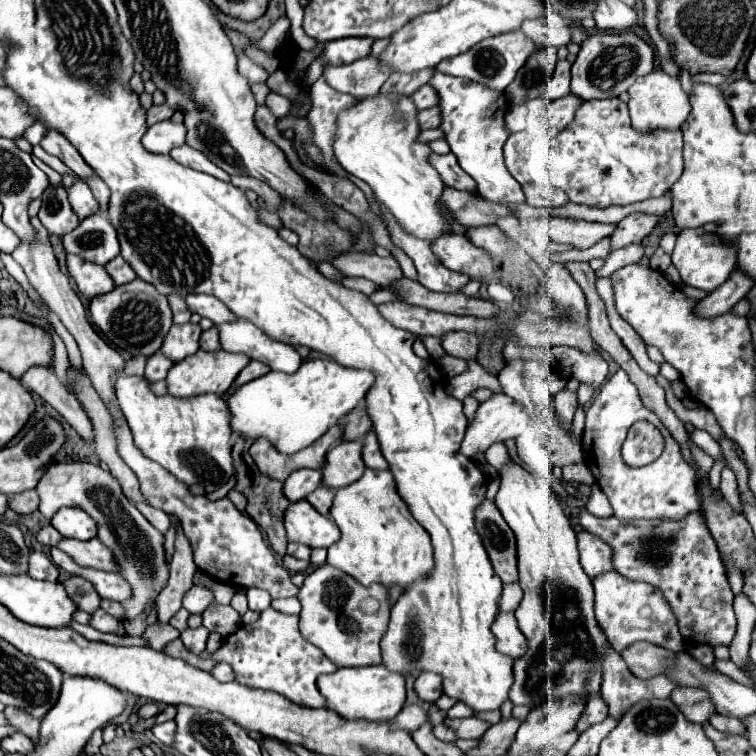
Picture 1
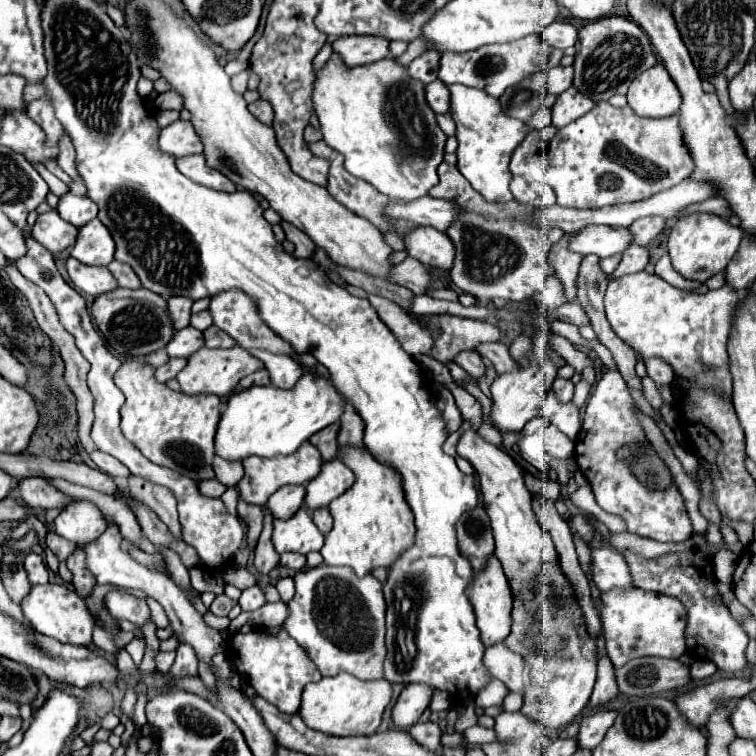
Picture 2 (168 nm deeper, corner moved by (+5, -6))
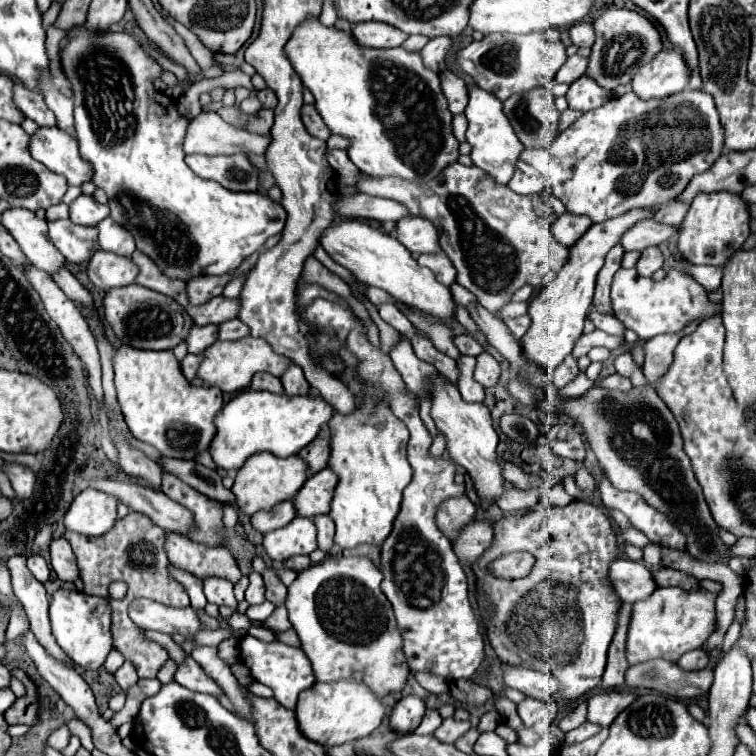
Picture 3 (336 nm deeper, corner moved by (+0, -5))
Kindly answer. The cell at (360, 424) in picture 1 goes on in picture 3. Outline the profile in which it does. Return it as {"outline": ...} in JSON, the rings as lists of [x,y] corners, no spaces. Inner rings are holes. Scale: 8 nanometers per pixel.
{"outline":[[[322,429],[322,433],[318,433],[318,437],[306,445],[306,449],[300,453],[300,457],[304,461],[308,461],[310,465],[310,475],[322,471],[324,467],[328,467],[328,459],[330,459],[330,429]]]}

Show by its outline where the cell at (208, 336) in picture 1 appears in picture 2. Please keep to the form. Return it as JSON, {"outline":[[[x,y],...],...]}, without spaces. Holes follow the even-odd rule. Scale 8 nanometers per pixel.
{"outline":[[[209,326],[205,332],[205,346],[207,348],[233,348],[235,342],[233,338],[229,338],[229,334],[225,334],[223,330],[217,330],[217,326]]]}

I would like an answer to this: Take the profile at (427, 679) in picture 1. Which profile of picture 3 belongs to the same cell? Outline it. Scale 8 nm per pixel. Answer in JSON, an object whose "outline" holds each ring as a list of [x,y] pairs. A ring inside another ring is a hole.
{"outline":[[[406,695],[394,705],[390,715],[390,727],[400,735],[412,733],[420,725],[424,713],[426,713],[424,699],[418,695]]]}

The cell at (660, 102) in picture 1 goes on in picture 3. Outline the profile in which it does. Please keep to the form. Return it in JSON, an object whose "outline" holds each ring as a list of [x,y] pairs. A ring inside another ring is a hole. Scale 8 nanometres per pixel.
{"outline":[[[664,49],[654,61],[640,65],[632,79],[632,91],[642,99],[664,99],[688,87],[690,71],[676,49]]]}

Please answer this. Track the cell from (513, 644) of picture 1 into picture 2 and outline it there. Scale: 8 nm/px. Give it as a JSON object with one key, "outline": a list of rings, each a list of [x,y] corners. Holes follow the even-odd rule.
{"outline":[[[503,642],[485,650],[483,664],[493,678],[501,680],[507,686],[509,692],[523,692],[523,688],[527,686],[525,660],[519,654],[511,652]]]}

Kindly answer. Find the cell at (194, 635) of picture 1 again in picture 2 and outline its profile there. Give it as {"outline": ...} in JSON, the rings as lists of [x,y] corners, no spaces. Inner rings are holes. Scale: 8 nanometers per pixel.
{"outline":[[[181,644],[177,648],[177,658],[175,658],[173,666],[169,668],[169,674],[173,678],[185,678],[185,676],[197,678],[199,676],[199,672],[197,672],[197,656],[195,656],[191,646]]]}

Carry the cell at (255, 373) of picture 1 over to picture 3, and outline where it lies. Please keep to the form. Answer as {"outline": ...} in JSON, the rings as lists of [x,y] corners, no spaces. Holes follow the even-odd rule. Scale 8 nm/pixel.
{"outline":[[[256,373],[254,379],[252,379],[252,383],[250,383],[250,389],[270,391],[270,393],[284,393],[280,379],[274,377],[274,375],[270,375],[270,373]]]}

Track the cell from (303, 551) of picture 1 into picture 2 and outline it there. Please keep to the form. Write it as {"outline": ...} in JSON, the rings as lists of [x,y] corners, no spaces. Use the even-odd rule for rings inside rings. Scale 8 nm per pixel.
{"outline":[[[285,552],[281,554],[281,566],[287,566],[291,570],[301,570],[305,568],[305,556],[295,554],[295,552]]]}

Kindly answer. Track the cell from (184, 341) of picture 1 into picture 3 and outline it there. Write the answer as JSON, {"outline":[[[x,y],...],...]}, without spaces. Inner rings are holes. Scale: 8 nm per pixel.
{"outline":[[[194,325],[186,337],[188,353],[202,353],[204,349],[208,349],[218,339],[216,329],[218,329],[216,325],[204,325],[204,327]]]}

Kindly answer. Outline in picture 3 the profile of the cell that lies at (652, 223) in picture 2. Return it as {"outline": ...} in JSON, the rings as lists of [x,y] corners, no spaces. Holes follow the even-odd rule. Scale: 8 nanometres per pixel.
{"outline":[[[666,203],[660,207],[660,211],[654,213],[654,219],[658,223],[664,223],[664,225],[670,225],[670,227],[678,227],[684,219],[688,211],[688,205],[682,205],[682,203]]]}

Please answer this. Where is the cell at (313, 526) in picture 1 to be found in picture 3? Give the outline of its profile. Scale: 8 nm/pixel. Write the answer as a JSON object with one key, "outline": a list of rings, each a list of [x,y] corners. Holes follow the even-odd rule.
{"outline":[[[296,515],[286,527],[266,533],[264,549],[274,561],[286,561],[294,555],[310,555],[314,549],[318,549],[316,527],[312,519]]]}

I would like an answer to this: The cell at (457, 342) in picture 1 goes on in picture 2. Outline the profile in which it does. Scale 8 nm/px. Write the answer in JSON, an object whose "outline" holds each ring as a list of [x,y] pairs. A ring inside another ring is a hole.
{"outline":[[[465,350],[465,352],[461,352],[461,354],[457,356],[455,362],[457,362],[469,376],[473,376],[475,380],[481,378],[481,376],[485,374],[483,358],[481,358],[477,352],[473,352],[473,350]]]}

